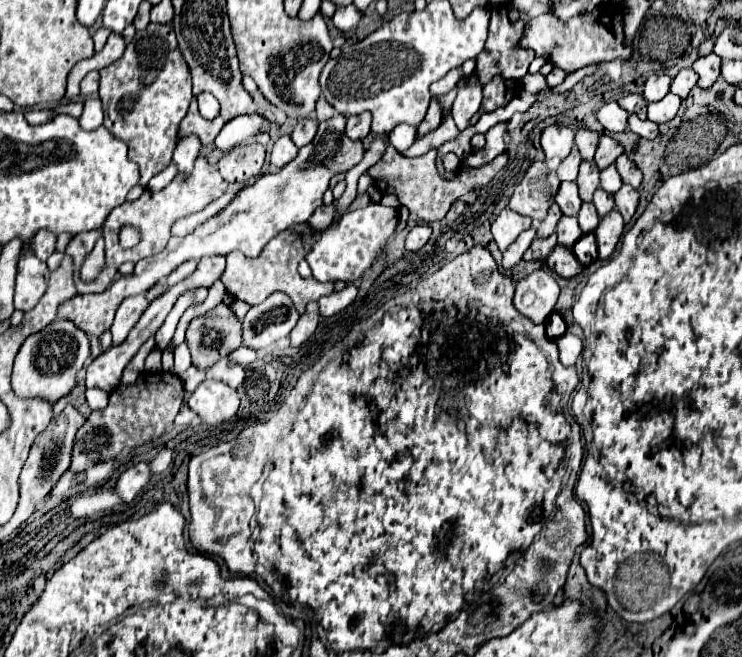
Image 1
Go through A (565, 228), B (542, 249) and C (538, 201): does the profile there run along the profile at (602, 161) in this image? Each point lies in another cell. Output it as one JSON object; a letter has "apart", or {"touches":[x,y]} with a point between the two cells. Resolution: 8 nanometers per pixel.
{"A":"apart","B":"apart","C":"apart"}

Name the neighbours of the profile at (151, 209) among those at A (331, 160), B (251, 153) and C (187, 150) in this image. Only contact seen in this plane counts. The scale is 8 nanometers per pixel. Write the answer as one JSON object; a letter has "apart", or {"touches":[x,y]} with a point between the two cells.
{"A":{"touches":[156,253]},"B":{"touches":[221,174]},"C":{"touches":[193,167]}}

